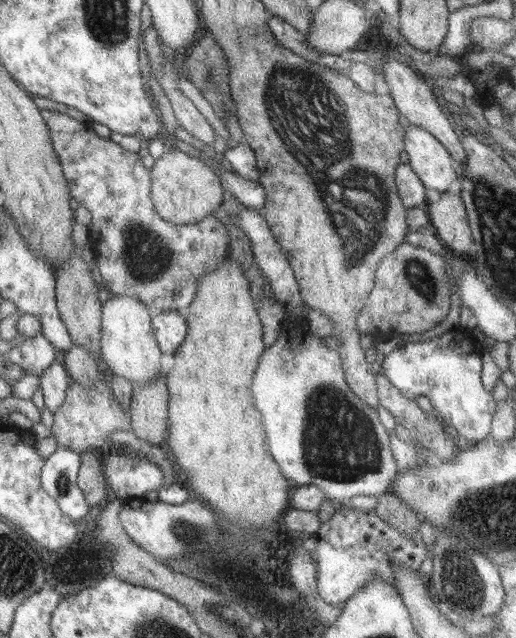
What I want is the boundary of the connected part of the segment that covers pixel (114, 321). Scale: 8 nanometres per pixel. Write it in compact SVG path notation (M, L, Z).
M110 295L108 301L104 303L101 310L101 336L99 344L101 345L103 355L103 366L106 367L108 373L116 373L126 379L129 379L132 384L143 385L157 378L162 373L162 350L157 338L154 335L153 327L150 327L150 313L146 309L146 305L140 300L130 298L128 296L112 296Z

